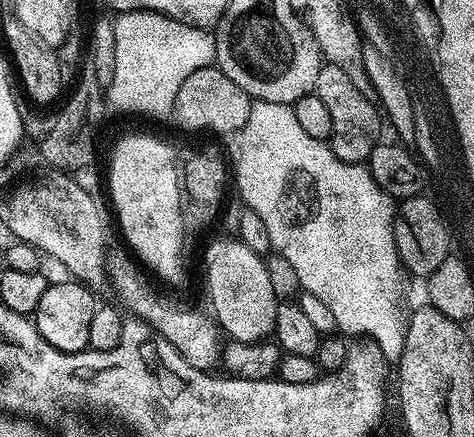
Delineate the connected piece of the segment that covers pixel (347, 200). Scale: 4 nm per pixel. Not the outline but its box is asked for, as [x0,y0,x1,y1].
[233,102,405,364]

